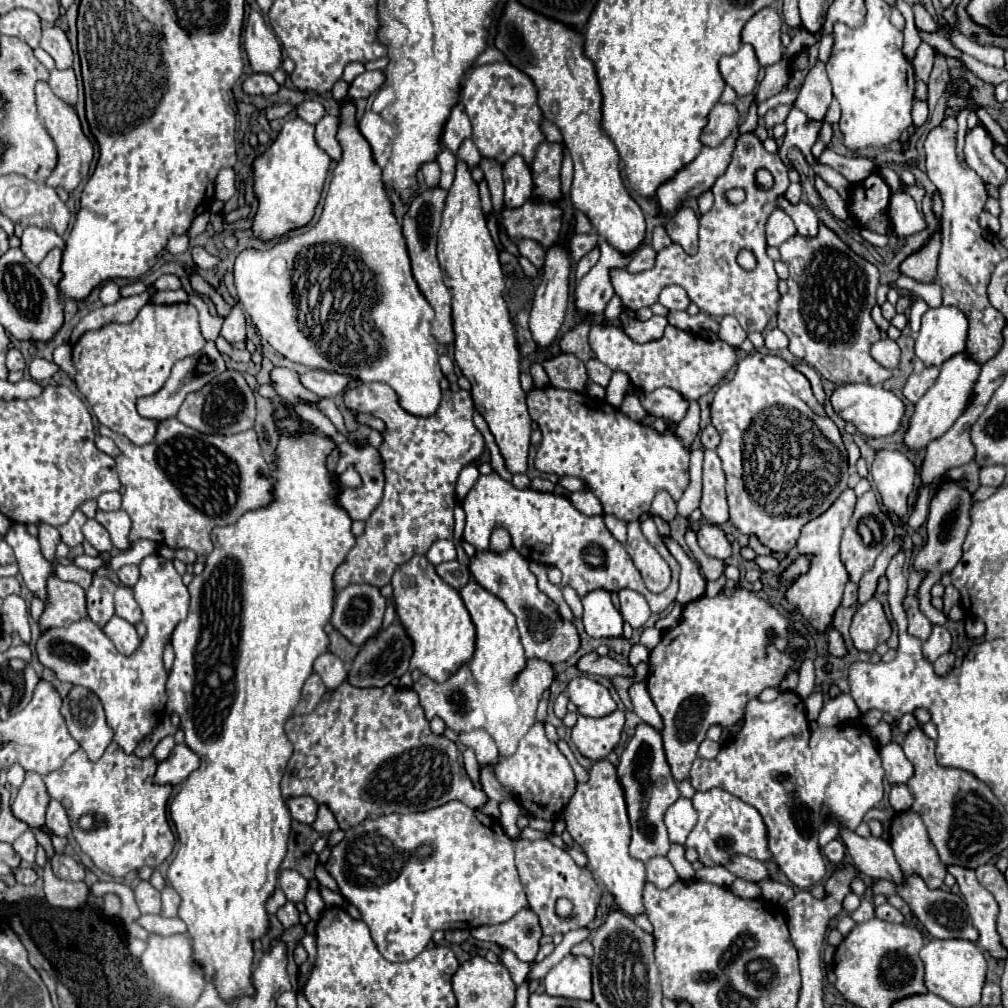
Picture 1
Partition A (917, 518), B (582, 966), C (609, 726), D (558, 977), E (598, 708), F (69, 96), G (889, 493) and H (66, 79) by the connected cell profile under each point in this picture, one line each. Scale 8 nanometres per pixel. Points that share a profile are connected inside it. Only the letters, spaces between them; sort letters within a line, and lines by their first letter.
A
B D
C
E
F H
G

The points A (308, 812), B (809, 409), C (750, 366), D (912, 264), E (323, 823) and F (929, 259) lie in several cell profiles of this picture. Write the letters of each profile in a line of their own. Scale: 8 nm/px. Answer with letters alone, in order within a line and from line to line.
A
B C
D F
E

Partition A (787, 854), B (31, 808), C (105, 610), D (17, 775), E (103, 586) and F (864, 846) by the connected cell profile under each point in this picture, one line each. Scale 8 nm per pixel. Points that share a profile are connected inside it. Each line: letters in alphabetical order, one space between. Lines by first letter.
A
B
C E
D
F

